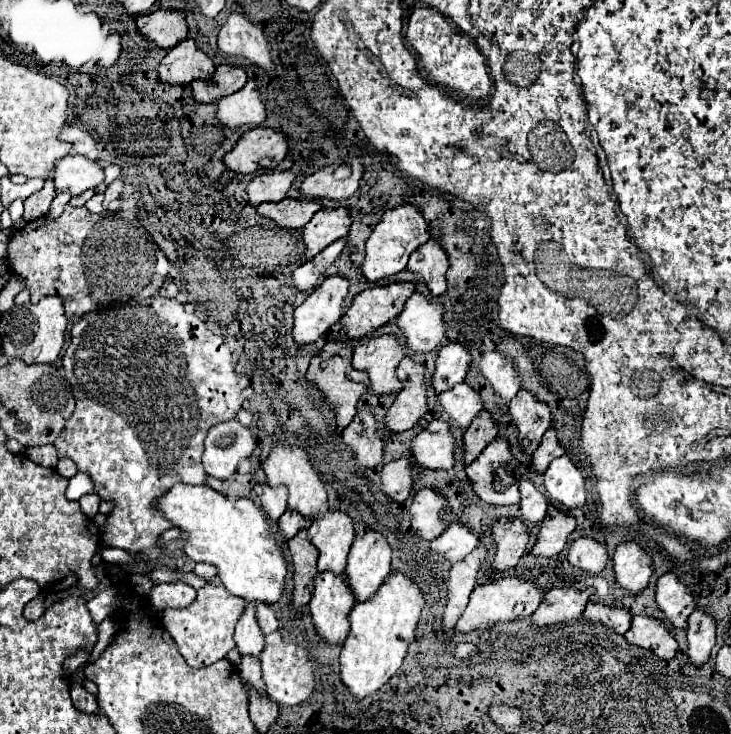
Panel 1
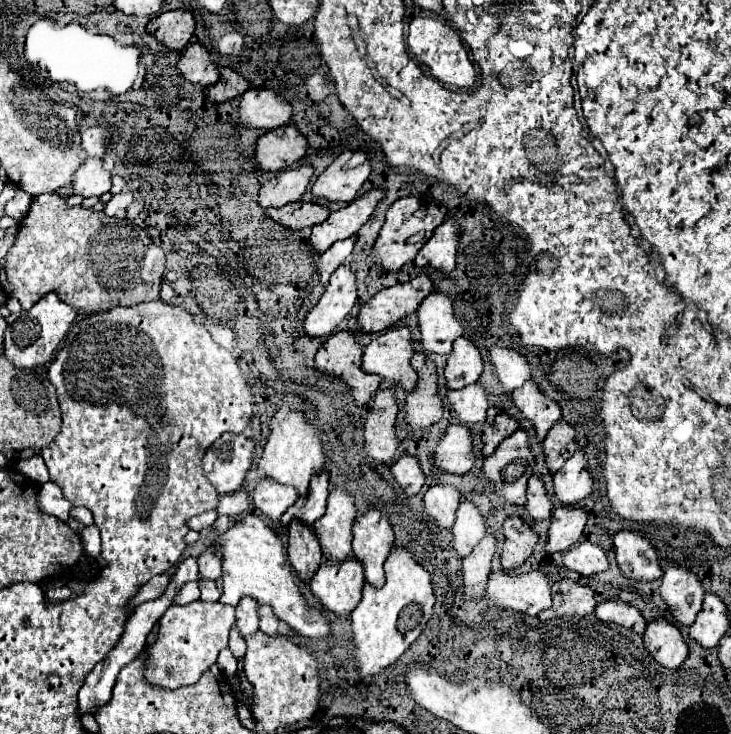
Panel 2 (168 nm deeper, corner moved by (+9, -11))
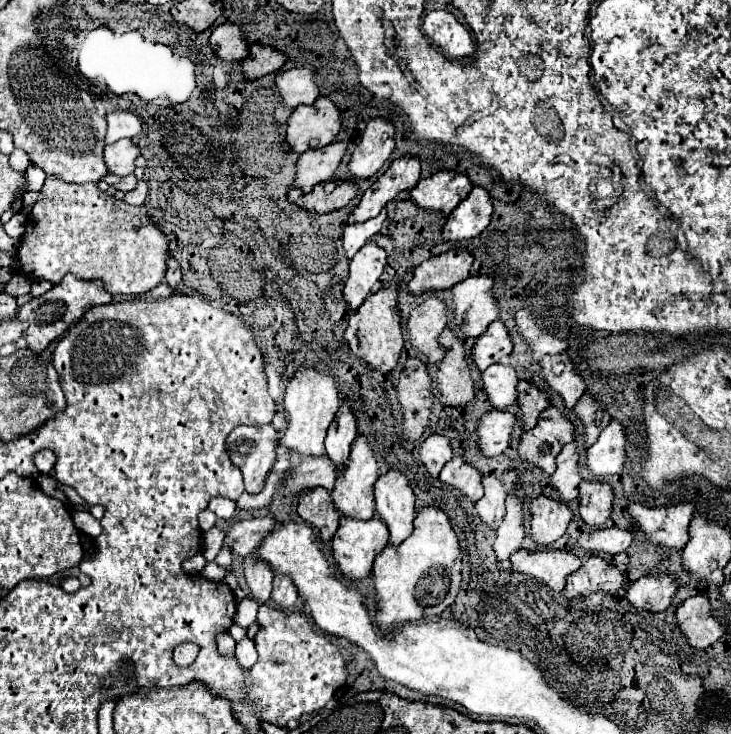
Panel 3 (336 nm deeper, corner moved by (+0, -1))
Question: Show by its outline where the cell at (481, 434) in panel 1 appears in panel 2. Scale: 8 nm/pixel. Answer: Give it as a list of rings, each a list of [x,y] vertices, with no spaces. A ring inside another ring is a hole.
[[[490,407],[488,409],[488,419],[484,423],[484,449],[482,449],[482,455],[488,457],[496,451],[496,447],[506,439],[510,437],[516,429],[518,429],[518,421],[512,419],[510,415],[506,415],[500,407]]]

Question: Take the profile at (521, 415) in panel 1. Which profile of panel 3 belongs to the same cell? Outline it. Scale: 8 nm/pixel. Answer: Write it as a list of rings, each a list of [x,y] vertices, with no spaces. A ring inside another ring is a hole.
[[[561,353],[555,357],[543,357],[539,361],[539,365],[541,365],[541,377],[543,377],[545,385],[563,399],[563,405],[567,409],[571,409],[579,401],[579,397],[583,395],[583,389],[585,389],[581,377],[577,375],[577,371],[571,365],[571,359],[565,353]],[[557,363],[563,363],[563,371],[555,375],[553,369]]]

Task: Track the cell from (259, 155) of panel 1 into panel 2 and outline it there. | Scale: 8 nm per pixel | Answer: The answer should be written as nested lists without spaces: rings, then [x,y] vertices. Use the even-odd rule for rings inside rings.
[[[296,125],[266,131],[256,145],[256,163],[262,171],[284,171],[296,165],[308,151],[308,139]]]

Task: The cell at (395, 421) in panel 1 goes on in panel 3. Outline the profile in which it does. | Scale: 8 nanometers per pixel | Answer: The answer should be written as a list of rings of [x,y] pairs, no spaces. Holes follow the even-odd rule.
[[[445,329],[439,335],[439,345],[445,347],[445,357],[437,369],[437,389],[445,407],[467,405],[475,397],[469,363],[465,359],[463,343],[455,331]]]

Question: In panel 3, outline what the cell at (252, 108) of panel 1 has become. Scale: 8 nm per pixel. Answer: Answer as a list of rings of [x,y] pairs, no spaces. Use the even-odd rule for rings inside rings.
[[[295,67],[275,75],[275,87],[283,97],[287,107],[295,109],[297,105],[313,105],[319,97],[319,89],[313,81],[311,67]]]

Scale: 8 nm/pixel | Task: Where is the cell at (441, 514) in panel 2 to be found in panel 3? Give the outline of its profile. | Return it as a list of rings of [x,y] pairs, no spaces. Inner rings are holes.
[[[453,457],[441,471],[439,481],[461,491],[469,501],[479,501],[483,497],[483,487],[481,487],[481,473],[467,465],[461,457]]]

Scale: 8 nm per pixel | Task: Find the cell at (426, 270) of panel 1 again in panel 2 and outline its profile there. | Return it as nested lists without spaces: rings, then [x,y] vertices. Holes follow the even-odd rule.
[[[446,219],[442,225],[434,229],[434,235],[428,239],[428,243],[418,251],[416,265],[424,267],[430,265],[434,269],[442,269],[444,273],[450,273],[456,267],[456,251],[460,241],[460,225],[454,219]]]

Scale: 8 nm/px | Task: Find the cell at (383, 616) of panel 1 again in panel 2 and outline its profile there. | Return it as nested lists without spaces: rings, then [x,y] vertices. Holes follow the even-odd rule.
[[[394,547],[384,563],[386,583],[374,587],[364,583],[362,599],[352,611],[352,633],[356,645],[356,671],[360,677],[370,677],[390,667],[424,631],[436,603],[432,577],[406,547]]]

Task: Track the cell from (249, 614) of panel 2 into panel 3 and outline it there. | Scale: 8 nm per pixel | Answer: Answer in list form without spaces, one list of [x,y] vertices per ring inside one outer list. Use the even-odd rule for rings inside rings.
[[[253,555],[245,557],[243,565],[245,565],[245,579],[251,589],[251,597],[259,603],[267,603],[271,599],[271,581],[273,581],[273,573],[269,565],[265,565],[263,561],[255,561]]]

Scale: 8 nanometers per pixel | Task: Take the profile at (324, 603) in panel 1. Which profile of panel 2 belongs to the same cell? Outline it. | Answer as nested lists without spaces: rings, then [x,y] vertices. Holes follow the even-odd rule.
[[[350,555],[344,561],[322,561],[310,579],[310,589],[328,611],[346,617],[360,601],[362,583],[364,565]]]

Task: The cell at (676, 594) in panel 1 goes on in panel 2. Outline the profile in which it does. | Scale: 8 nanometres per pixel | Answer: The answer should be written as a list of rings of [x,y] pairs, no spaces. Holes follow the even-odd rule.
[[[664,561],[662,569],[664,575],[660,585],[660,595],[668,603],[674,619],[690,627],[702,609],[702,599],[704,599],[702,581],[688,567],[674,561]]]

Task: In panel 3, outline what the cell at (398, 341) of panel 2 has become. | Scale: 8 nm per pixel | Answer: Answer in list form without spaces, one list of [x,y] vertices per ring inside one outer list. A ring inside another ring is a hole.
[[[427,297],[421,305],[417,305],[411,311],[411,321],[409,323],[411,325],[403,327],[405,341],[415,351],[419,351],[425,357],[425,361],[439,363],[445,355],[445,349],[439,347],[439,343],[437,343],[439,333],[447,325],[445,303],[435,299],[435,297]]]

